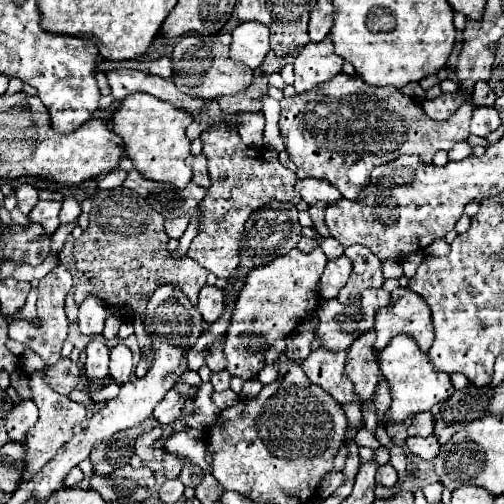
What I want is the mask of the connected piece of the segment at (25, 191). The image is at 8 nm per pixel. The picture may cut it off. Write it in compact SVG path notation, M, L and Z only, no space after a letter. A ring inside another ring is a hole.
M22 184L18 190L16 190L16 206L22 214L30 214L30 210L34 208L34 204L38 202L38 192L34 186L30 184Z

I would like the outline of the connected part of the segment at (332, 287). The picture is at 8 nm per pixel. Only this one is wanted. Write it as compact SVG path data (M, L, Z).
M340 256L336 260L330 260L324 274L322 274L322 280L318 284L318 292L322 298L336 298L340 288L348 282L348 276L350 276L350 260L346 256Z

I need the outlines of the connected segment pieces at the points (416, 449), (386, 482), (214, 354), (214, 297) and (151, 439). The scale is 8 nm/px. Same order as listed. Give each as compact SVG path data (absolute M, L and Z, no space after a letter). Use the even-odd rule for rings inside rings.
M430 434L426 438L422 438L422 436L410 436L406 440L406 444L408 444L408 450L414 456L422 458L422 460L432 460L434 454L438 454L438 450L440 450L440 442L438 442L436 434Z
M388 462L385 465L379 466L376 476L376 484L384 487L393 487L398 480L398 474L395 468Z
M212 342L208 348L206 348L206 366L214 372L218 370L224 370L226 368L226 358L222 354L222 346L224 342Z
M204 286L200 290L200 298L198 298L196 308L202 314L202 320L206 324L214 324L222 316L222 312L224 312L222 290L216 288L216 286Z
M158 428L158 430L152 430L152 432L148 432L148 434L144 434L144 436L140 436L138 440L136 440L136 454L144 460L144 462L150 462L150 460L154 460L156 456L154 456L154 442L156 442L156 438L160 438L162 436L162 430Z

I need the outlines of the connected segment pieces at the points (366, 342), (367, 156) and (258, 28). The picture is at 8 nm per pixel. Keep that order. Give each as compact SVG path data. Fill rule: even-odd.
M374 330L362 334L348 350L348 364L346 376L354 384L354 394L358 400L366 402L374 394L374 386L380 380L378 368L378 352L374 350Z
M338 74L316 88L318 90L282 100L278 126L290 160L302 168L308 178L326 178L346 200L358 198L360 190L370 184L370 172L376 166L392 162L404 154L416 154L420 162L430 164L438 150L448 152L456 142L470 136L468 126L474 112L472 104L460 106L450 120L436 122L424 114L416 100L404 96L398 88L368 86L358 76ZM346 106L354 108L356 114L362 114L358 118L364 118L362 128L358 128L352 136L346 136L350 130L346 126L352 122L346 120ZM350 142L354 144L354 154L348 152Z
M244 22L232 32L230 58L234 62L242 62L250 70L256 70L270 50L268 28L258 22Z

